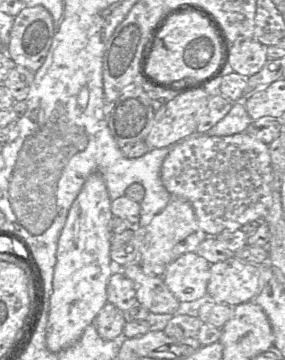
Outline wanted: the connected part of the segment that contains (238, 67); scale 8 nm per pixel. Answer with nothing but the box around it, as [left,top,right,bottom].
[227,39,267,78]

